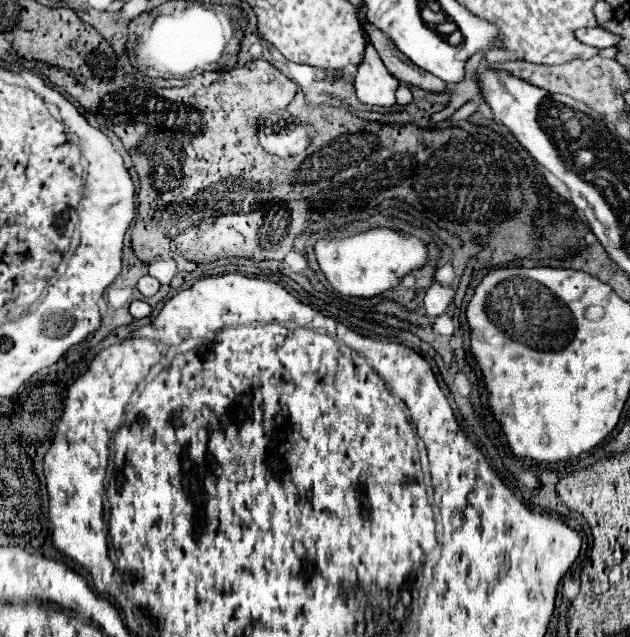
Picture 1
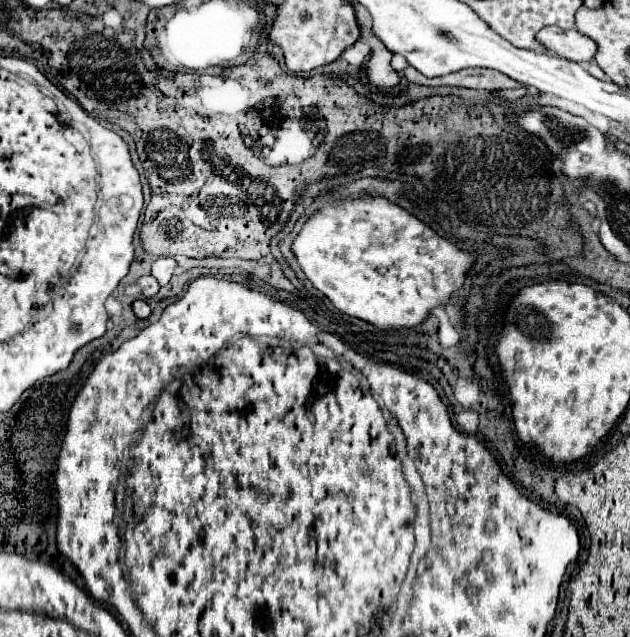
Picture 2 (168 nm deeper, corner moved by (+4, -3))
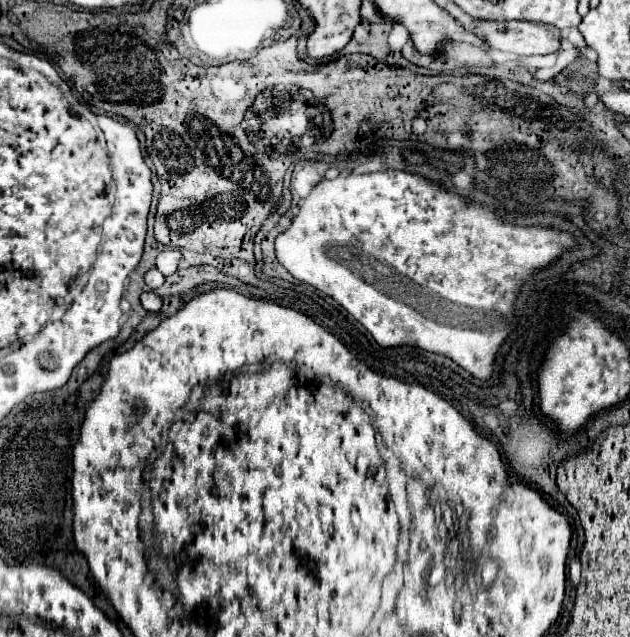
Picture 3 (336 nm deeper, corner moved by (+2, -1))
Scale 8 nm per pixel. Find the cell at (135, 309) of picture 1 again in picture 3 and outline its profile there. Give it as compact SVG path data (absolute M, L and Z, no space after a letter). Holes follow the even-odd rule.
M144 292L144 294L140 296L140 300L142 300L142 306L144 306L148 312L158 312L160 306L162 306L162 298L160 298L158 294L154 294L154 292Z

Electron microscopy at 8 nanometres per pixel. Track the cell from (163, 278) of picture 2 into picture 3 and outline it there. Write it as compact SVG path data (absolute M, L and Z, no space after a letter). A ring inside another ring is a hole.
M164 250L164 252L160 252L158 258L156 258L156 268L158 268L164 276L170 276L170 274L176 272L180 258L182 258L182 252L180 252L180 250Z

